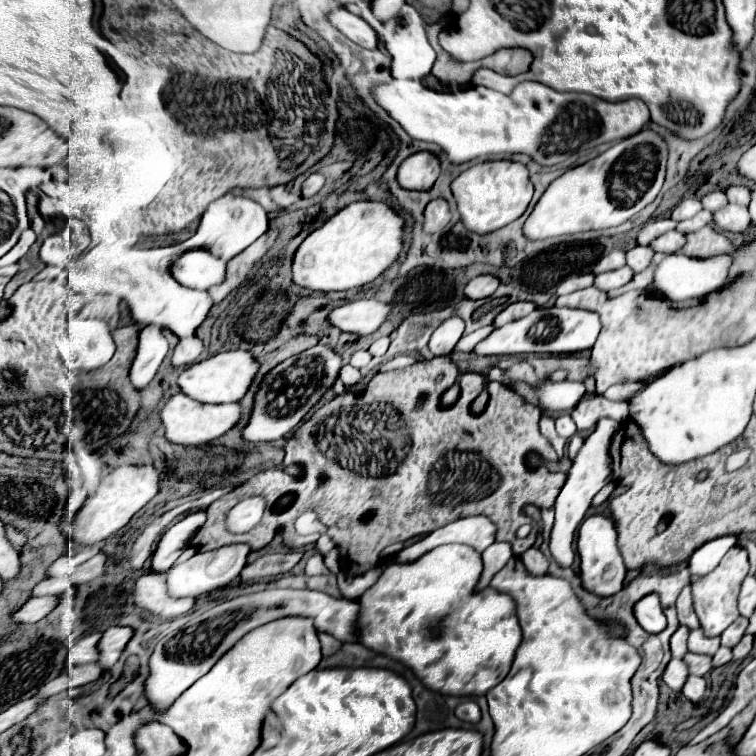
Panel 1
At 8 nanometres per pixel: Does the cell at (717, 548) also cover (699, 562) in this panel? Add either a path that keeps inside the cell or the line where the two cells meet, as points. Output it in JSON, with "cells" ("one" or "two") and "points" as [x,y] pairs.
{"cells":"one","points":[[708,554]]}

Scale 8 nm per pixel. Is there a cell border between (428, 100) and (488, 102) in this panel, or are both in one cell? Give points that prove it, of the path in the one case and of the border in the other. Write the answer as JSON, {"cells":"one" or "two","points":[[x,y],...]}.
{"cells":"one","points":[[458,104]]}

